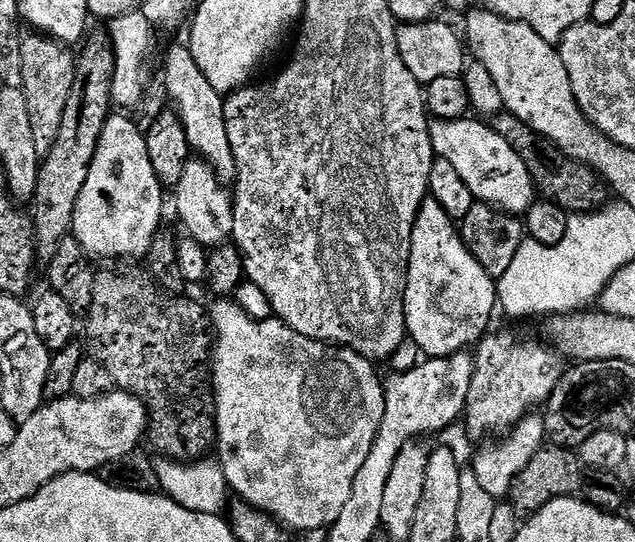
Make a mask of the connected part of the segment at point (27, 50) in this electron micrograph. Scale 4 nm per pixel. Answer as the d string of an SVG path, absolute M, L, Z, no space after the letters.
M29 31L21 38L21 74L23 95L27 99L27 115L31 119L31 139L35 139L35 151L43 159L59 135L59 123L63 123L63 111L75 83L77 63L72 53L60 41L45 34Z

